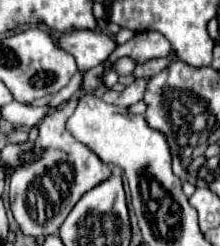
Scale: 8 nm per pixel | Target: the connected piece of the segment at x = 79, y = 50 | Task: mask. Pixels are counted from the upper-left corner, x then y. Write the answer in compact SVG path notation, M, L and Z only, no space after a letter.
M76 29L72 33L64 33L58 41L58 47L68 51L76 63L78 63L78 71L88 71L92 67L96 67L98 63L102 63L116 47L114 39L106 33L100 31L82 31Z

